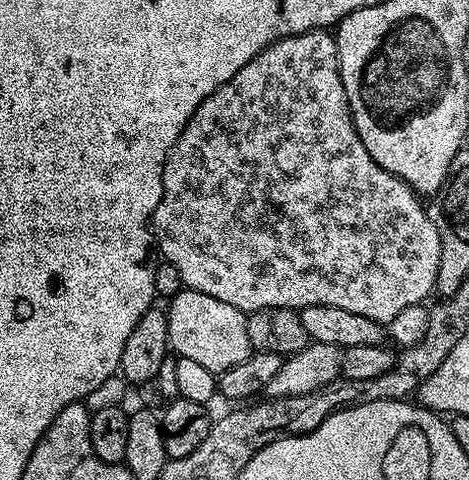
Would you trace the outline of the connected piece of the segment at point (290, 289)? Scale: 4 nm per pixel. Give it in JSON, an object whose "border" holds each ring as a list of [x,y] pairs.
{"border":[[[318,30],[316,32],[304,32],[298,36],[284,36],[282,40],[277,40],[274,44],[268,44],[257,57],[251,62],[247,62],[247,66],[243,66],[243,70],[236,72],[228,82],[223,86],[219,86],[219,90],[215,90],[215,94],[211,94],[198,106],[197,113],[193,115],[191,122],[187,122],[183,134],[177,139],[177,145],[173,147],[169,161],[165,163],[165,169],[163,170],[163,198],[153,215],[151,231],[156,251],[160,253],[165,262],[170,263],[171,266],[175,266],[176,270],[179,270],[179,278],[184,287],[203,294],[211,294],[211,298],[219,298],[219,302],[227,302],[239,309],[240,312],[248,314],[255,310],[270,308],[271,306],[283,306],[284,308],[300,310],[307,306],[319,306],[322,304],[323,306],[339,306],[339,310],[351,310],[351,314],[363,314],[363,318],[371,318],[375,323],[385,326],[395,318],[395,314],[399,314],[399,310],[407,310],[407,306],[425,304],[428,301],[428,296],[432,297],[434,295],[437,286],[439,258],[441,257],[439,230],[435,230],[435,222],[432,215],[421,204],[424,204],[422,197],[413,191],[412,186],[400,180],[394,172],[383,170],[379,166],[379,162],[375,162],[375,158],[371,158],[371,154],[367,154],[367,146],[363,146],[363,142],[353,125],[353,115],[349,109],[343,78],[337,61],[336,39],[328,31]]]}

